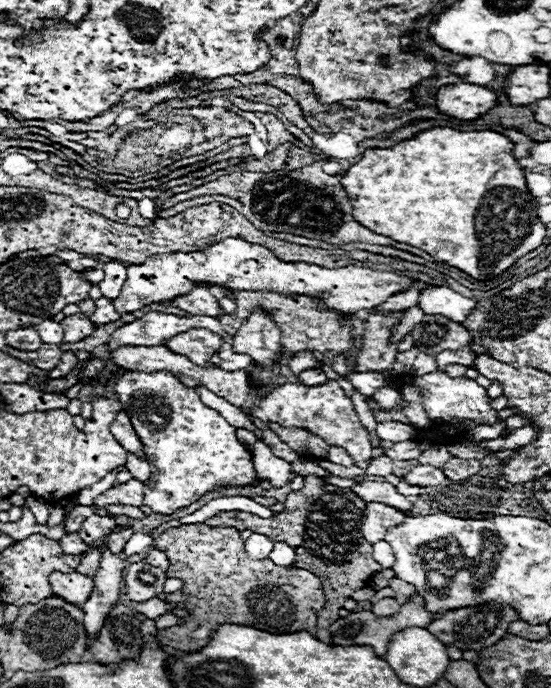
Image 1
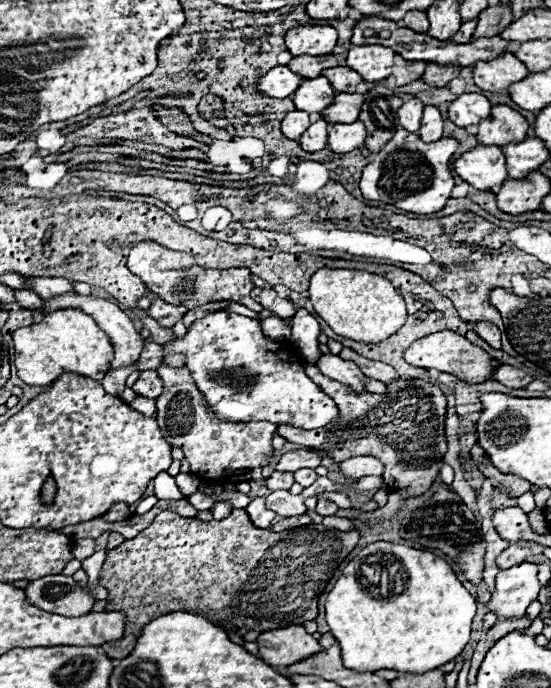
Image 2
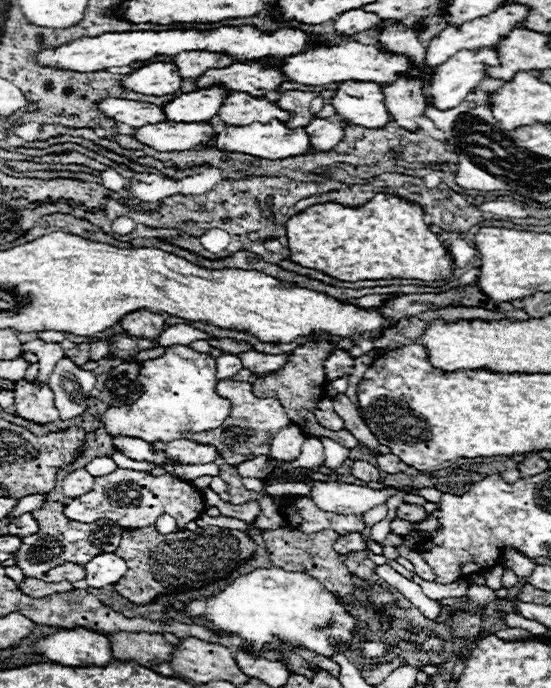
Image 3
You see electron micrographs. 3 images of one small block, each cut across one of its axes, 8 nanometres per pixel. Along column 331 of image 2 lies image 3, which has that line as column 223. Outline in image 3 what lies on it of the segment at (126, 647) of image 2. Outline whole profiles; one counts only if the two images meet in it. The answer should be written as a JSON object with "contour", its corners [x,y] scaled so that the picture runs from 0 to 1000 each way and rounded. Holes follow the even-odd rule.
{"contour":[[[279,765],[254,770],[229,770],[218,799],[218,811],[232,820],[232,834],[211,849],[218,866],[243,878],[269,878],[290,863],[305,863],[312,858],[359,858],[377,849],[407,840],[414,831],[443,820],[465,802],[465,791],[439,770],[410,770],[410,767],[359,767],[356,773],[312,773],[290,776]]]}

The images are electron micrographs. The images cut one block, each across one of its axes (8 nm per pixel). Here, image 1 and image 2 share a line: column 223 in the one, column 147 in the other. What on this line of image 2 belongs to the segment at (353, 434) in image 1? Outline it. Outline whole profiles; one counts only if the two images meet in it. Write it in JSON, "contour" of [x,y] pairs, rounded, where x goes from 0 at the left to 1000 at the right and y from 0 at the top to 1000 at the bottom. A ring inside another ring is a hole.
{"contour":[[[258,538],[250,555],[240,561],[240,567],[261,578],[283,578],[294,573],[294,552],[287,549],[287,541]]]}

